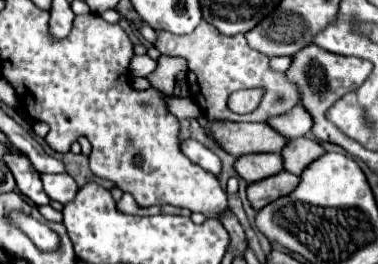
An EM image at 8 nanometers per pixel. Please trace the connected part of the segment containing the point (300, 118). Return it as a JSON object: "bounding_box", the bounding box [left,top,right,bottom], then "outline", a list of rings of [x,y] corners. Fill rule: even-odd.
{"bounding_box":[269,104,313,138],"outline":[[[299,104],[295,106],[293,110],[277,116],[277,118],[271,118],[269,124],[275,128],[275,130],[281,130],[283,136],[287,138],[299,138],[299,136],[305,136],[311,126],[313,126],[313,118],[311,114]]]}

